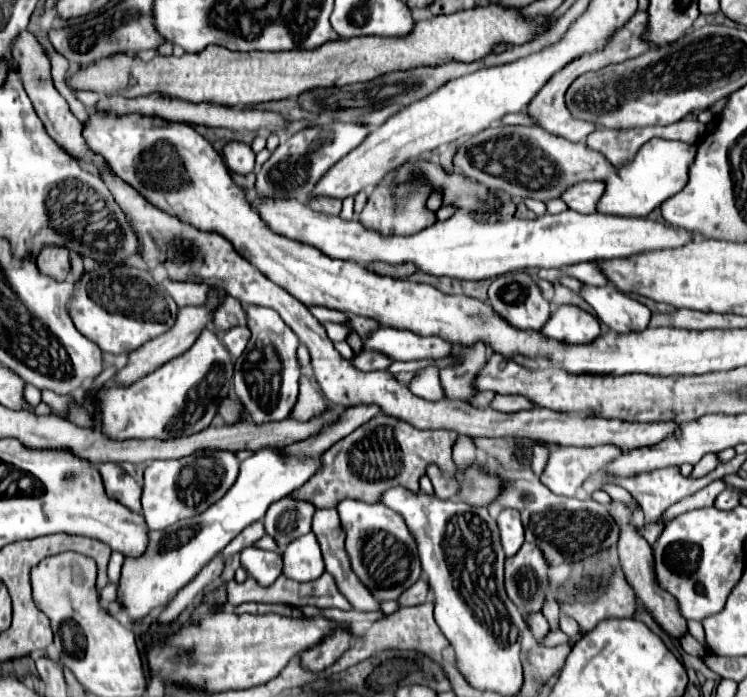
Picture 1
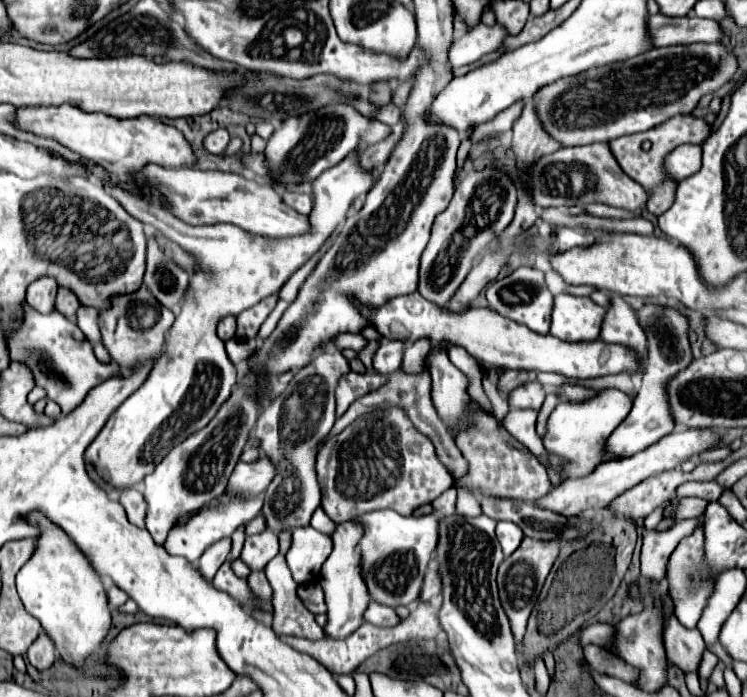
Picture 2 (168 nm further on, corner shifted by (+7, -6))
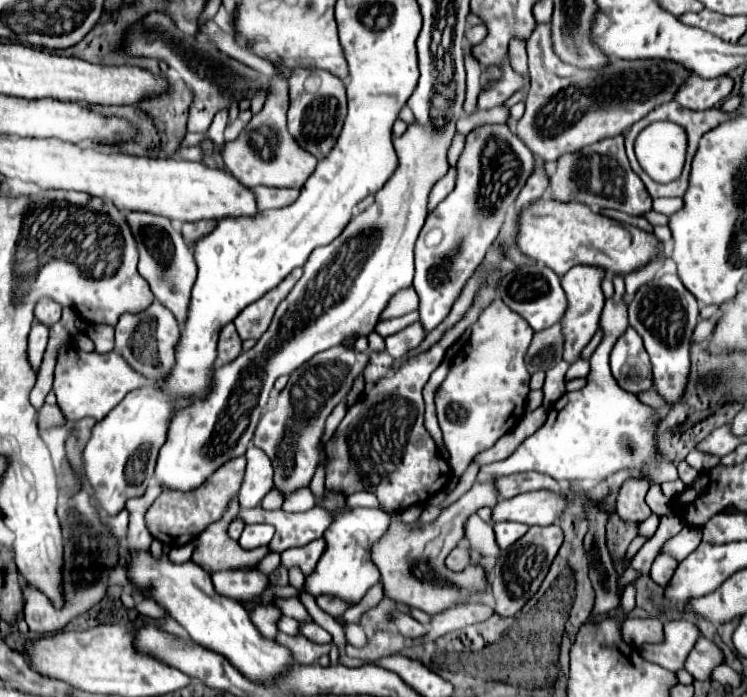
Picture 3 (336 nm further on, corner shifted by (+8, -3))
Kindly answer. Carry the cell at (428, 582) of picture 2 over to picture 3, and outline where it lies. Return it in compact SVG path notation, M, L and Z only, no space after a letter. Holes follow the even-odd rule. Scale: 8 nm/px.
M456 546L456 548L450 552L450 556L446 558L446 566L448 566L450 570L460 572L460 570L464 570L464 568L470 564L470 556L472 556L472 552L470 552L468 548Z

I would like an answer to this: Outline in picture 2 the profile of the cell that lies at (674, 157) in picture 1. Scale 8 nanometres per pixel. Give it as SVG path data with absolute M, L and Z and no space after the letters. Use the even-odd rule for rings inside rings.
M685 143L675 147L663 161L665 167L665 177L679 183L685 177L693 175L701 167L701 147L693 143Z

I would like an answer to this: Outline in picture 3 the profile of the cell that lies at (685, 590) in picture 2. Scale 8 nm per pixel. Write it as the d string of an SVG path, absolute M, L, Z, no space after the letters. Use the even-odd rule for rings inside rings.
M666 620L664 634L666 634L666 642L652 646L644 644L640 648L642 656L672 672L682 670L696 640L702 636L700 628L688 620Z

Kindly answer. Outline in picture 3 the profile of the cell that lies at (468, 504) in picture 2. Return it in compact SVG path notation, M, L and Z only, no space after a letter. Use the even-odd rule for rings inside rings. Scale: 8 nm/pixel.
M472 514L466 522L466 538L470 540L472 550L482 558L494 558L500 552L500 546L496 544L492 524L484 522L480 516Z

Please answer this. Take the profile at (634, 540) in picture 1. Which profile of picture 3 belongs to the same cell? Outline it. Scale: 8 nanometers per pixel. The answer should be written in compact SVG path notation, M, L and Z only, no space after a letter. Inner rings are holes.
M700 638L686 660L686 670L696 680L710 680L716 666L724 664L724 652L708 638Z

